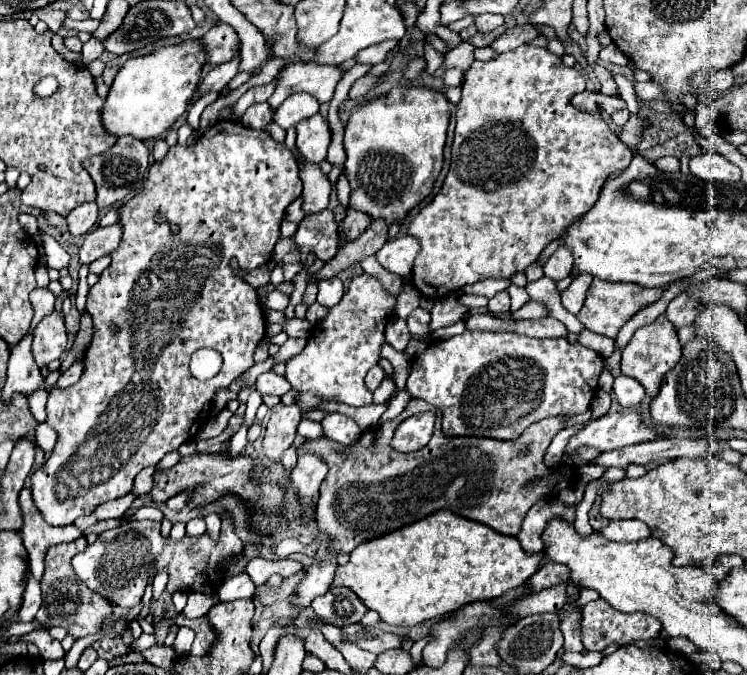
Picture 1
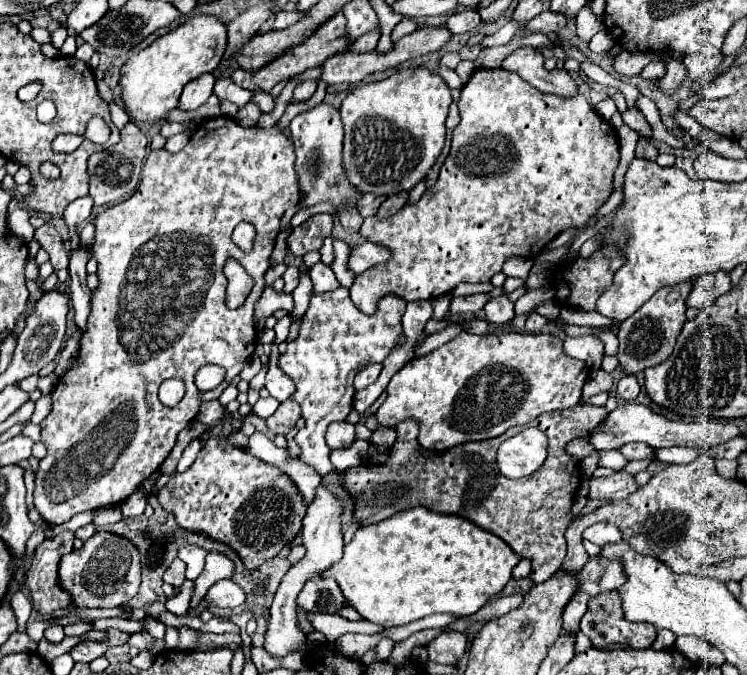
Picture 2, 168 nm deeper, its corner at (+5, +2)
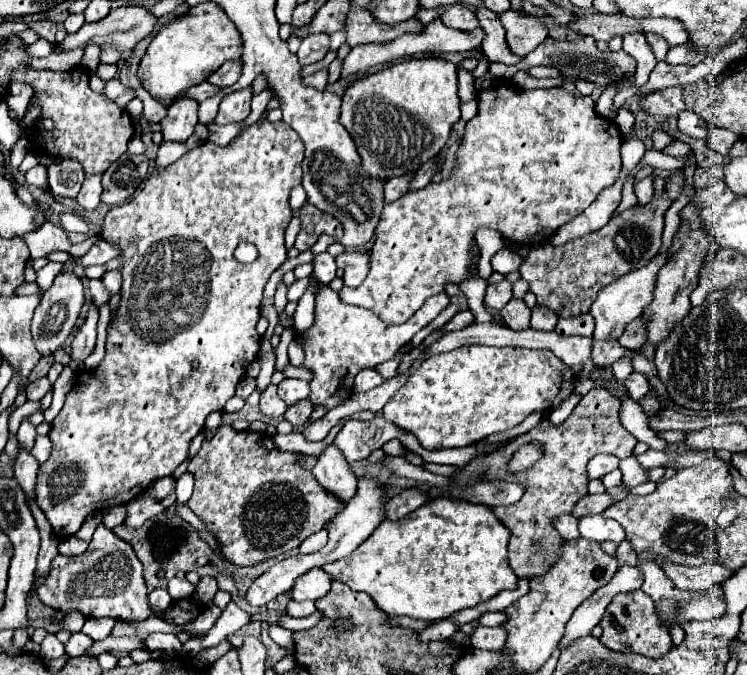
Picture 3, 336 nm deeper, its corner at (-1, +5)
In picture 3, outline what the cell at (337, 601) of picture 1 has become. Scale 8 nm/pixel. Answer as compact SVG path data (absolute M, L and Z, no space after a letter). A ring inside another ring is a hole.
M321 568L309 570L307 574L303 574L295 580L295 586L291 590L291 598L297 602L303 602L303 600L317 602L319 598L329 594L331 582L333 582L333 578L325 570L321 570Z

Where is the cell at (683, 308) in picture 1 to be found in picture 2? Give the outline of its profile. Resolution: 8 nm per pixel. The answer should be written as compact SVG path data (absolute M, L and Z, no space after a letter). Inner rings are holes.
M717 271L717 273L703 273L695 285L693 291L687 297L687 307L697 307L699 311L709 307L709 303L713 303L713 299L717 299L719 295L727 293L731 289L731 277L725 271Z

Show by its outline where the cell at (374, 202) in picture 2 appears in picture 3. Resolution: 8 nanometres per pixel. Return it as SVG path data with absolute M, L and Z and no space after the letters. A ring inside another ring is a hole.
M409 176L405 178L393 178L393 180L387 180L385 182L385 202L393 202L393 200L397 200L397 198L401 198L405 192L407 192L407 188L409 188Z

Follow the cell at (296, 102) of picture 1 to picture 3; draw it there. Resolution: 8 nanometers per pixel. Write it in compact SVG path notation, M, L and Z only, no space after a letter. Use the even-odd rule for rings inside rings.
M319 70L319 72L311 74L311 76L305 76L303 78L303 84L305 86L311 86L315 90L323 90L327 86L327 70Z

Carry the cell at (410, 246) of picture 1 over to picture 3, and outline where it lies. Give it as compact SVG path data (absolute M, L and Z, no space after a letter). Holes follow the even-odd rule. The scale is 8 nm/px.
M353 250L353 252L343 252L341 256L335 258L337 267L343 268L343 280L345 286L357 288L363 278L367 276L369 270L369 260L371 260L371 252L369 250Z

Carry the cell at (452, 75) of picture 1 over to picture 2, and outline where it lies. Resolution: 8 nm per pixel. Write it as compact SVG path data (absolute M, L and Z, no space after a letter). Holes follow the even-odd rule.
M439 66L438 73L444 79L445 83L447 83L450 89L462 87L463 83L454 70Z

